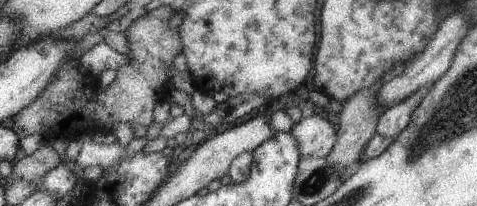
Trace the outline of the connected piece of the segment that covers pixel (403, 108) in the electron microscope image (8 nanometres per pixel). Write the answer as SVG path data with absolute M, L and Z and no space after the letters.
M427 82L419 87L419 90L414 90L403 102L399 102L395 106L390 106L386 109L376 124L375 135L382 137L395 138L399 136L405 126L409 124L413 112L417 110L417 106L421 104L421 100L425 98L425 94L431 90L434 82Z

